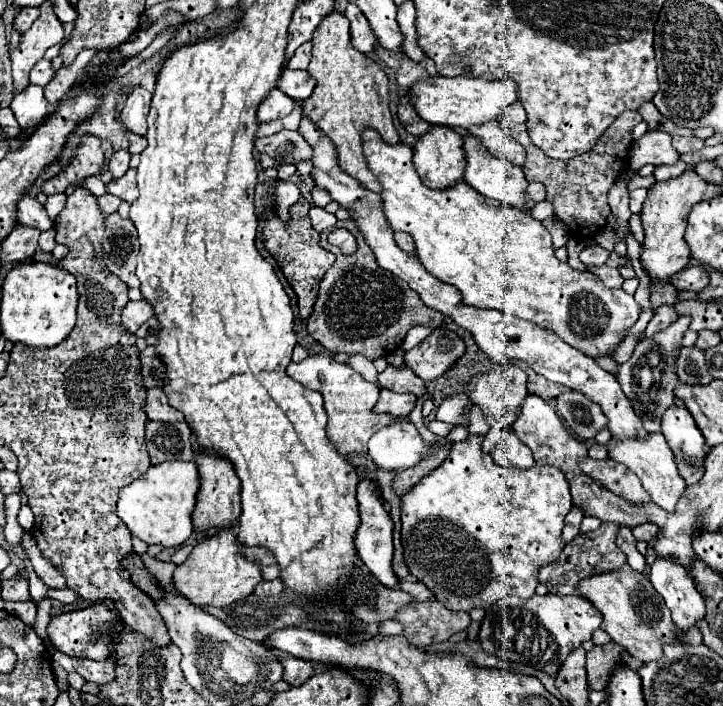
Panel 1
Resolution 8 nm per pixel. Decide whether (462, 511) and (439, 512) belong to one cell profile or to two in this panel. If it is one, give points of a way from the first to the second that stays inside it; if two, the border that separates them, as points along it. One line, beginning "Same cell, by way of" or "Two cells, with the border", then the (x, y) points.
Same cell, by way of (450, 509)

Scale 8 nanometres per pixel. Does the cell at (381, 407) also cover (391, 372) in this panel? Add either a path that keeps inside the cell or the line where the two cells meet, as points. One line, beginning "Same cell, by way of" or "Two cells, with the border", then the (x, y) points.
Two cells, with the border (381, 388), (390, 389), (390, 391), (395, 391), (396, 393), (413, 393), (414, 395), (416, 395), (416, 397), (419, 398)

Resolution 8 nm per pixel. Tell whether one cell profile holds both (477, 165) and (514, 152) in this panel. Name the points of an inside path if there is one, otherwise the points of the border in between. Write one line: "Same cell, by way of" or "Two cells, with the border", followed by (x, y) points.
Two cells, with the border (475, 137), (479, 139), (479, 142), (483, 143), (483, 146), (491, 154), (500, 159), (507, 159), (510, 163), (514, 163), (514, 165), (523, 166)

